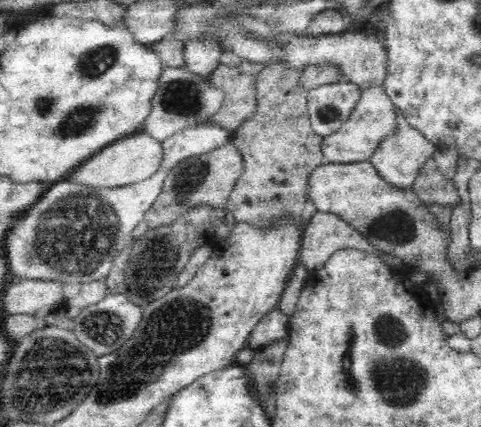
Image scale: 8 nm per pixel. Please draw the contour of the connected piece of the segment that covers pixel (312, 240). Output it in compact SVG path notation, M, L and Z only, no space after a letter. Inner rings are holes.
M317 211L304 228L298 259L306 266L308 272L312 272L316 268L323 268L330 256L338 250L354 248L372 253L377 248L375 242L368 241L342 218L331 213Z

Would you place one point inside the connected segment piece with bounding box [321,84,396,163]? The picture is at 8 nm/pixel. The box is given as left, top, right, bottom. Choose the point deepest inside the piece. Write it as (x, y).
(374, 117)

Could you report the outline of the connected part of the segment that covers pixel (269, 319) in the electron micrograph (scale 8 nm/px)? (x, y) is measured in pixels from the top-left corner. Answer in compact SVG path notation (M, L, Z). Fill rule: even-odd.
M277 308L271 310L256 324L248 339L247 347L251 350L258 350L268 344L282 340L288 336L288 317Z

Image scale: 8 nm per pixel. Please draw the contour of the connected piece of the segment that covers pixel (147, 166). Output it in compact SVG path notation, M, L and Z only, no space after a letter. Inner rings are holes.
M145 129L126 138L106 145L100 152L90 155L81 165L78 165L64 180L76 184L96 186L96 188L116 188L128 184L136 184L150 178L162 162L162 143L152 138Z

